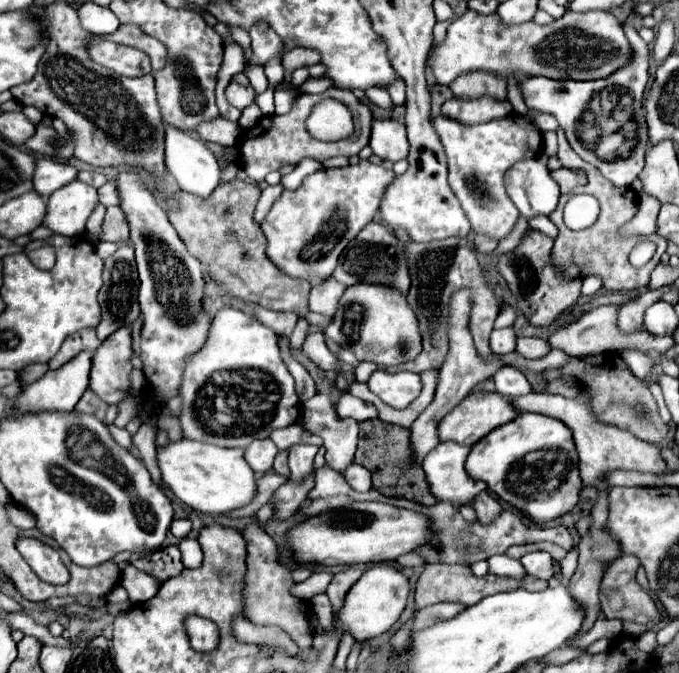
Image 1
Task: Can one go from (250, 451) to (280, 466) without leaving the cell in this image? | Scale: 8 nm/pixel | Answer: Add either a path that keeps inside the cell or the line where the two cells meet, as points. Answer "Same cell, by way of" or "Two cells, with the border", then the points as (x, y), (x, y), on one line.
Two cells, with the border (272, 471), (275, 456), (280, 451)

